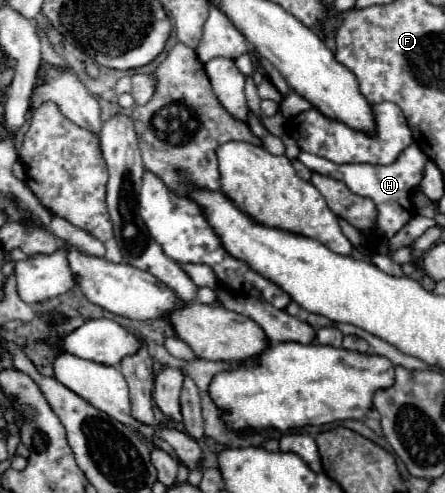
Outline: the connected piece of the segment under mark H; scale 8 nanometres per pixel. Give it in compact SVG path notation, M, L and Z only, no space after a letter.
M413 143L411 147L407 147L397 161L393 161L391 165L337 165L333 161L327 161L323 157L317 157L313 153L301 151L297 157L305 167L309 167L313 173L321 173L327 175L331 179L343 181L353 193L363 195L363 197L371 197L377 205L379 217L377 217L377 229L375 235L381 237L379 243L379 253L387 255L387 241L409 223L409 219L413 217L413 201L411 201L411 193L413 189L417 189L417 185L421 183L423 177L423 169L425 169L425 153L421 153L421 149Z

